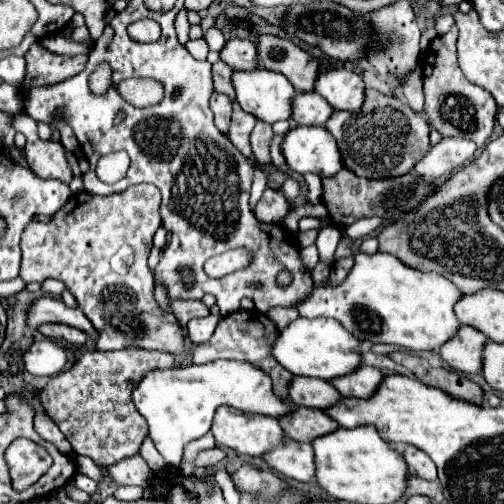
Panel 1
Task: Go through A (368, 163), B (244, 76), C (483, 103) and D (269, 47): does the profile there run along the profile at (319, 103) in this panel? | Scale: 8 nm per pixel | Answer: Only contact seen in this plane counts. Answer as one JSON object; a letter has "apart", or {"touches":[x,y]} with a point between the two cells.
{"A":{"touches":[329,118]},"B":{"touches":[290,103]},"C":"apart","D":{"touches":[305,91]}}

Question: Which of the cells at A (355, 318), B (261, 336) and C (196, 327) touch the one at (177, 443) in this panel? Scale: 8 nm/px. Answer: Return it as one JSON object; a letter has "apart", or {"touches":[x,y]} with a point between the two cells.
{"A":"apart","B":{"touches":[252,364]},"C":"apart"}

